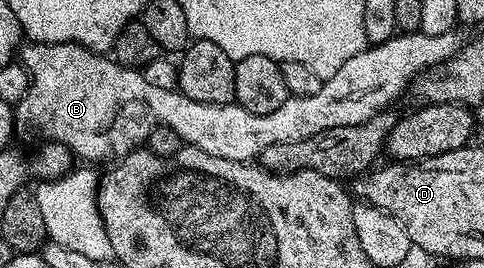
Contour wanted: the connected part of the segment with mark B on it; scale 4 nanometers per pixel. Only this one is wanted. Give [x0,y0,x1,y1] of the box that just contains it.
[16,30,464,164]

